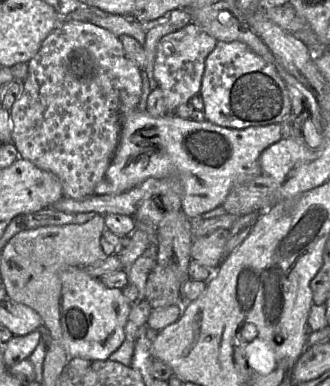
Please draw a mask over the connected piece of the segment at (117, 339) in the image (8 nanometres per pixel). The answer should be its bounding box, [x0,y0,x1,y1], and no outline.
[60,266,132,361]

